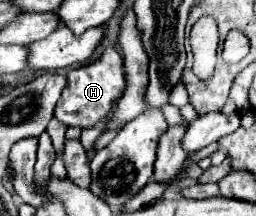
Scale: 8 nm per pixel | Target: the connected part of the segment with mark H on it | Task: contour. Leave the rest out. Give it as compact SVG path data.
M108 47L96 61L68 73L68 83L54 109L54 117L68 127L90 129L92 125L96 125L96 121L102 121L114 109L114 103L124 93L124 85L126 79L122 71L122 55L116 49Z

